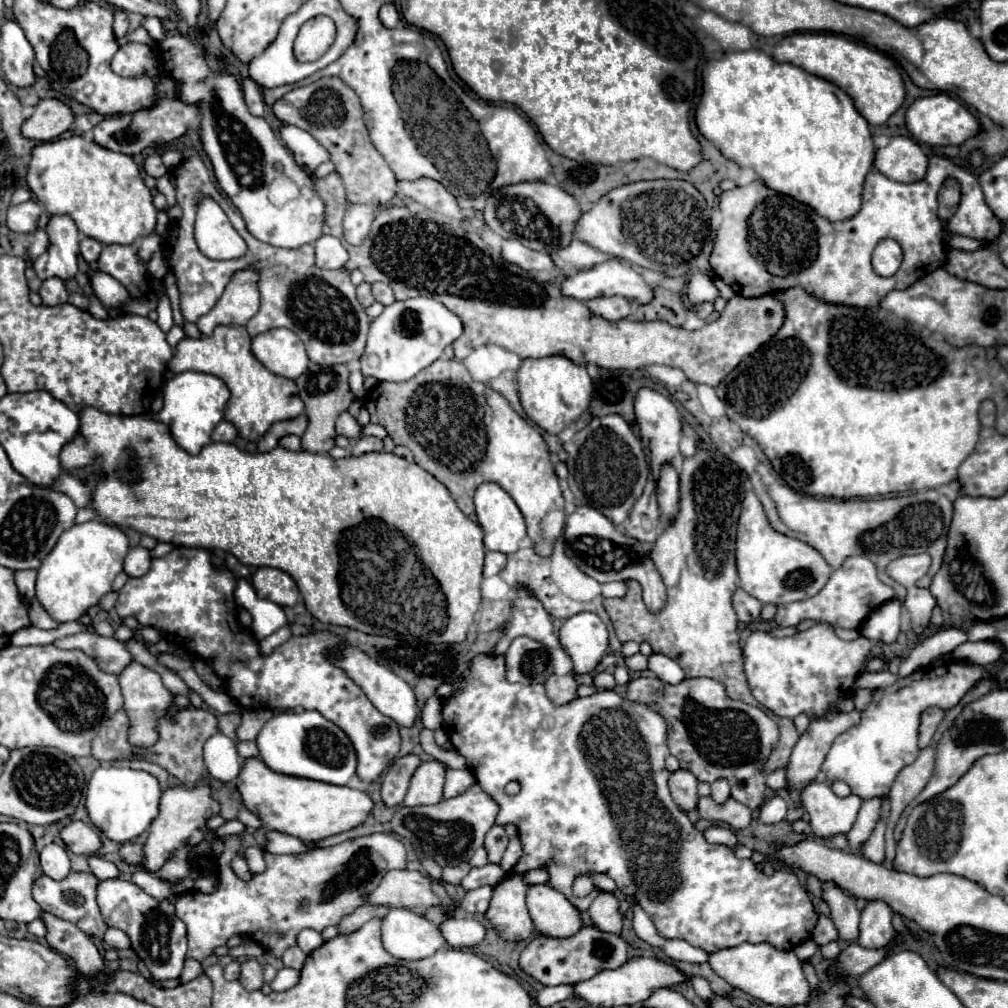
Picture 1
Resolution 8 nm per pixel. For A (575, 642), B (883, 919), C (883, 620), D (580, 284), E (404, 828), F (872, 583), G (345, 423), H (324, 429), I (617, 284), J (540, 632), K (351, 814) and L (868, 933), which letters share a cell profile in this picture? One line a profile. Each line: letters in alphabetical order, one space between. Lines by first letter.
A
B L
C
D I
E
F
G
H
J
K

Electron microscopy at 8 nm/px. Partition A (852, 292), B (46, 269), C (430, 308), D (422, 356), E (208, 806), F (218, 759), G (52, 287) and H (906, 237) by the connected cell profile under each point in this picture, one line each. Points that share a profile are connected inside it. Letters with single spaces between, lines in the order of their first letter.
A H
B
C D
E
F
G

